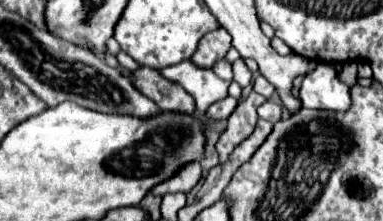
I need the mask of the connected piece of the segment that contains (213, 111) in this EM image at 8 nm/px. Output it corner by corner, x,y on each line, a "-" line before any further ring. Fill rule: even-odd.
227,96
223,102
213,104
213,108
209,108
207,114
209,114
211,118
229,118
231,112
235,110
235,106
237,106
237,100
235,100
233,96

